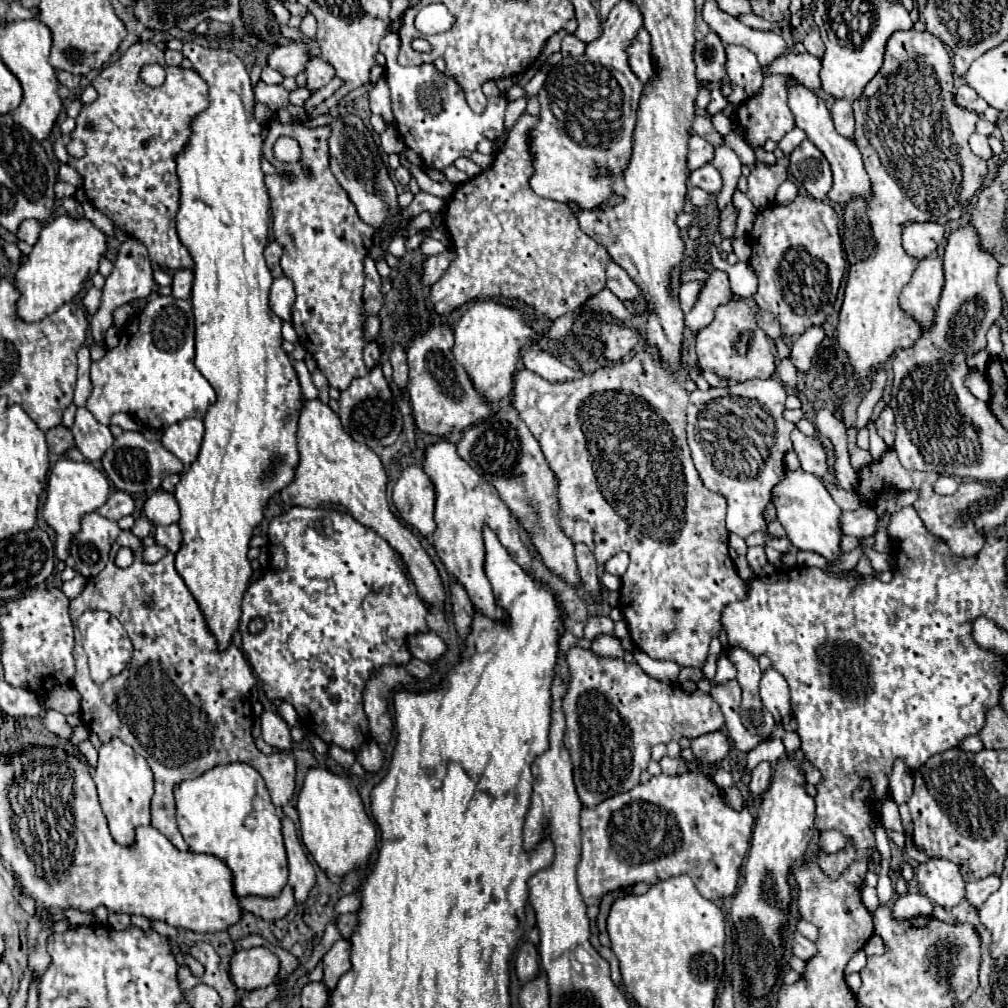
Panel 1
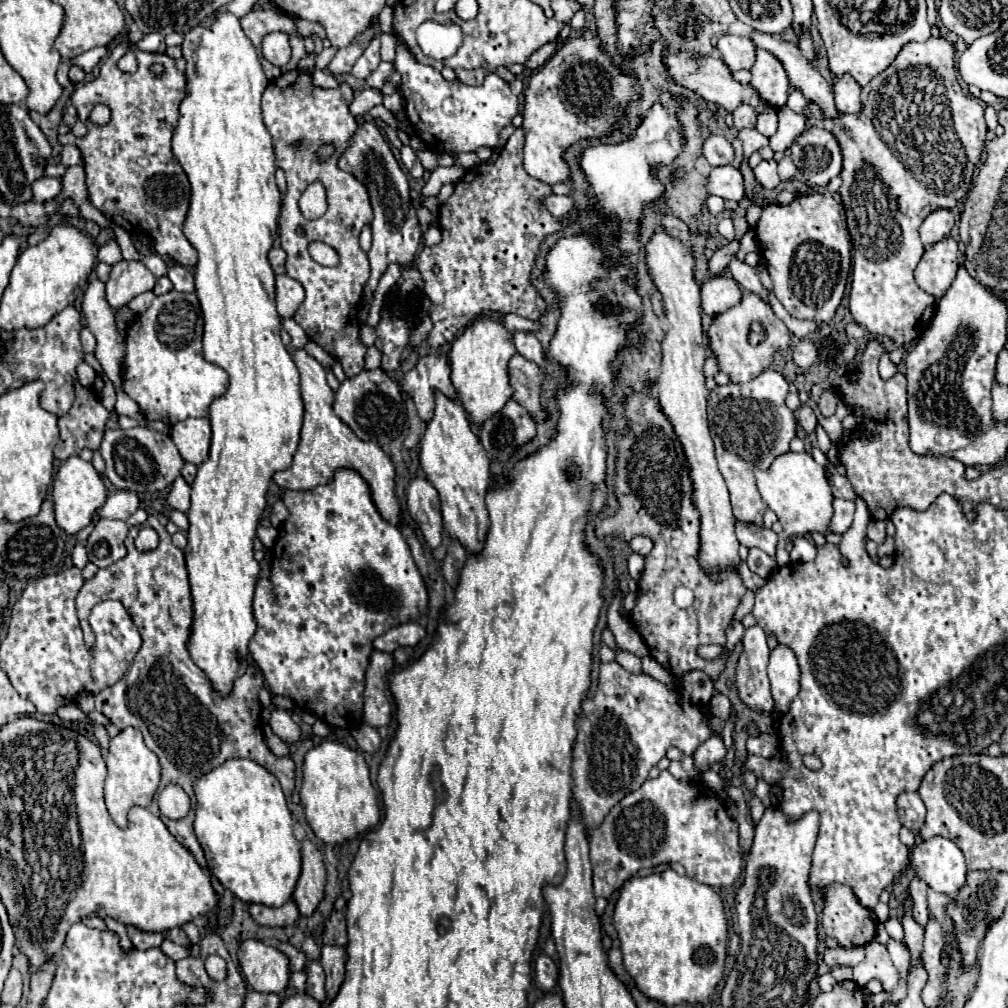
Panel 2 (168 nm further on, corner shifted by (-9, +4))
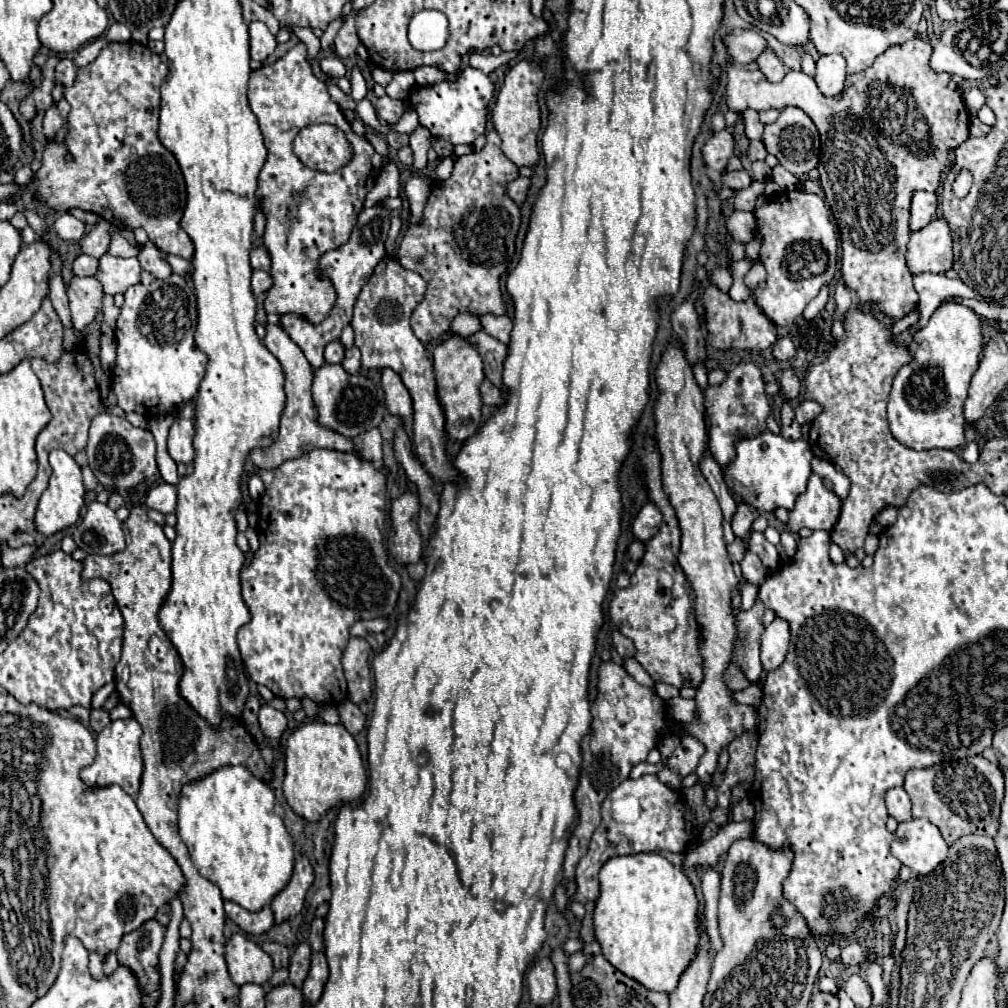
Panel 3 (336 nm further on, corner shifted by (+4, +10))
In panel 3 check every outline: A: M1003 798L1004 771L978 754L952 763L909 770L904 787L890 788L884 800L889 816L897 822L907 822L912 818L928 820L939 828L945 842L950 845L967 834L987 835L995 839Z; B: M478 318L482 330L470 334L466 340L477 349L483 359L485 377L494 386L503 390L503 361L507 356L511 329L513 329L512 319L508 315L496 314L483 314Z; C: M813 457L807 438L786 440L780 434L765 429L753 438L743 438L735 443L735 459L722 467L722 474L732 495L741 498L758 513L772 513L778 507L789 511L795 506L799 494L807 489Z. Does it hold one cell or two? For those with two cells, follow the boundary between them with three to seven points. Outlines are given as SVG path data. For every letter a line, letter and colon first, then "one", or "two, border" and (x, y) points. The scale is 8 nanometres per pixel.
A: two, border (904, 787), (904, 791), (910, 799), (912, 817)
B: two, border (482, 328), (485, 332), (507, 344)
C: one

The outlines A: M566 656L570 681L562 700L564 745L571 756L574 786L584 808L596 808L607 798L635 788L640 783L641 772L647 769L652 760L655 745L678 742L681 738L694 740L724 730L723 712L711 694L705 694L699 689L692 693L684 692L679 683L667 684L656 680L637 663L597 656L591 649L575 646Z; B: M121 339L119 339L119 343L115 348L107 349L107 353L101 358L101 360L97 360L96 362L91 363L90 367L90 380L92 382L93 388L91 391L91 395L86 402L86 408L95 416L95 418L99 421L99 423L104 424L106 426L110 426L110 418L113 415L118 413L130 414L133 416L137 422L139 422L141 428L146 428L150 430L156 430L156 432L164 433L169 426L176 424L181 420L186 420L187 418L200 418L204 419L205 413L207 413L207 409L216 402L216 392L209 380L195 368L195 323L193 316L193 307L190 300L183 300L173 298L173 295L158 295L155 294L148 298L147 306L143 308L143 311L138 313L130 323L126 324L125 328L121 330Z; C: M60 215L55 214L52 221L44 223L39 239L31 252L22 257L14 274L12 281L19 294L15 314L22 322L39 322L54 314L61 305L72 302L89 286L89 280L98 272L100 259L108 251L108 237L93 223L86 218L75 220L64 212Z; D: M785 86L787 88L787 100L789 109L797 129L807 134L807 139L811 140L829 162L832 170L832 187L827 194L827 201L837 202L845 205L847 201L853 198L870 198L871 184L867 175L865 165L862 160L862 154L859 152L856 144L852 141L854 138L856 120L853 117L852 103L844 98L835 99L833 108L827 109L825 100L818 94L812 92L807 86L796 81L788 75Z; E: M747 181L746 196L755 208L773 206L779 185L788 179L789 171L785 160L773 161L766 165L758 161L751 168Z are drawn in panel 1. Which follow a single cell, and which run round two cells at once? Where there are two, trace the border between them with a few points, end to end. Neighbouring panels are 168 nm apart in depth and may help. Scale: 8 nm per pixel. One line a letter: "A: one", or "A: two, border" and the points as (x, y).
A: one
B: one
C: one
D: two, border (830, 110), (833, 127), (839, 133), (851, 139)
E: one

